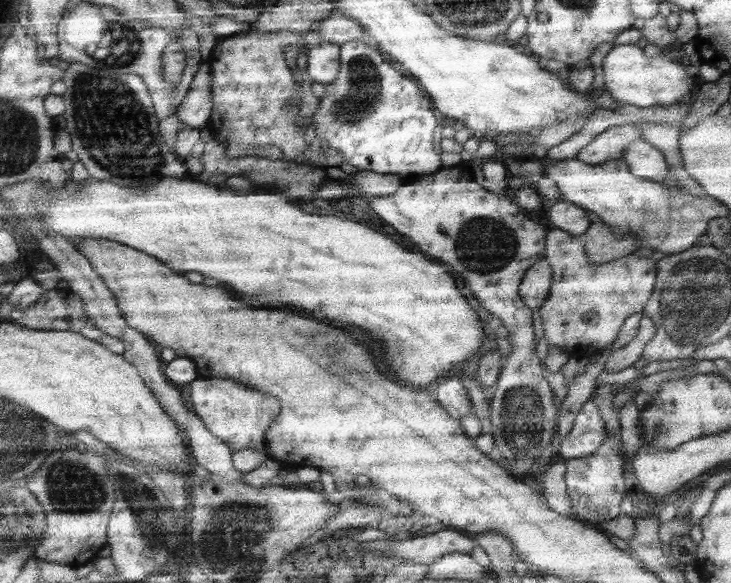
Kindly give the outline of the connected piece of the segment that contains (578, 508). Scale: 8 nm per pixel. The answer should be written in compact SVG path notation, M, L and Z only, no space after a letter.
M605 436L603 444L587 458L579 458L579 460L565 460L565 488L567 488L567 496L571 500L571 512L583 520L585 524L589 526L595 526L597 522L607 522L607 520L613 520L613 518L619 518L621 516L621 500L625 498L627 490L623 486L623 462L627 458L623 456L623 448L621 448L621 440L615 440L609 436Z

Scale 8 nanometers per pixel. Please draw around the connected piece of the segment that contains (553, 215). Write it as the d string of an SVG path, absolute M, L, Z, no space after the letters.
M557 200L557 204L553 204L543 214L545 220L549 220L549 228L553 226L553 230L563 230L569 236L579 236L579 238L583 238L585 230L593 222L593 218L587 212L583 212L579 206L563 200Z

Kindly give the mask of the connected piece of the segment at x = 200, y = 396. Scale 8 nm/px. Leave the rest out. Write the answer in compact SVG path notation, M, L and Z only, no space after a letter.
M213 378L213 380L197 380L191 384L191 404L193 404L193 410L207 424L207 428L217 438L227 442L235 452L243 448L255 448L267 454L265 434L281 412L281 402L275 396L257 392L235 380Z

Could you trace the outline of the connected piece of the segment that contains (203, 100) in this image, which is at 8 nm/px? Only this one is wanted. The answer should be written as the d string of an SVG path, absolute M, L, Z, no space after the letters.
M203 64L197 72L197 78L191 86L191 92L183 100L177 110L177 118L185 124L185 128L203 130L209 126L213 116L213 96L211 96L211 66Z

